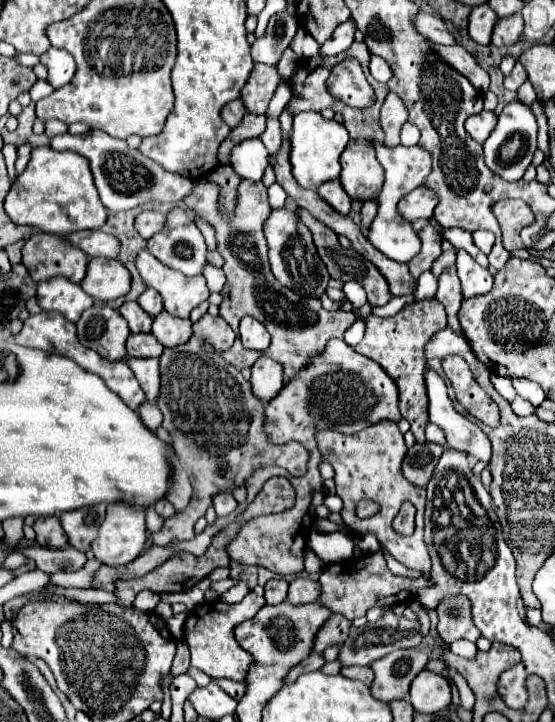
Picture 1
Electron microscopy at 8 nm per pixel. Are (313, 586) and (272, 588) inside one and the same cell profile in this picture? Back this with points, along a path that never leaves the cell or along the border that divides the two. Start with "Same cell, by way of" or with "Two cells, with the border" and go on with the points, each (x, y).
Two cells, with the border (286, 601), (288, 587), (290, 583)

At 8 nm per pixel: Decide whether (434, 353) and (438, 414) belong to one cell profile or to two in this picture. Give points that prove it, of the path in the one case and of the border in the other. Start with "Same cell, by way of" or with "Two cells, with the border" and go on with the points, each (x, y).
Two cells, with the border (426, 368), (431, 368), (439, 373), (447, 384), (449, 397), (454, 402), (456, 410), (470, 418)

